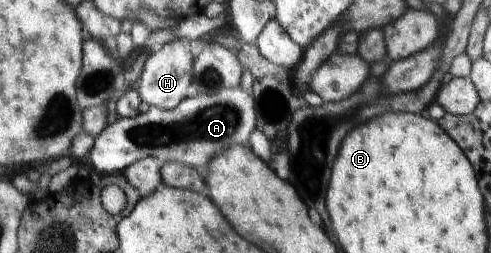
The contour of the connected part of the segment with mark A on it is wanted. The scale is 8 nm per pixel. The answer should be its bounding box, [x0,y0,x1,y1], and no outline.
[89,88,256,177]

